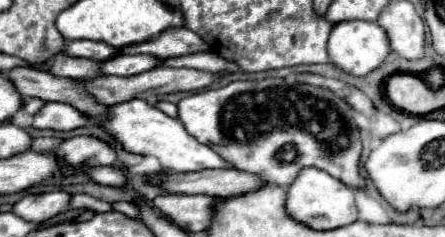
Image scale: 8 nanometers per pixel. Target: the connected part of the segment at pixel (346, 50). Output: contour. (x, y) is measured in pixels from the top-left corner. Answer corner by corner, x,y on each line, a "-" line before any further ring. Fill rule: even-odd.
376,21
336,23
330,33
330,39
328,39
330,61
336,63
342,71
346,71
350,75
368,75
370,71
374,71
376,67
382,65
382,61
386,59
388,53
390,53
388,35
384,33
384,29
380,29
380,25
376,25

